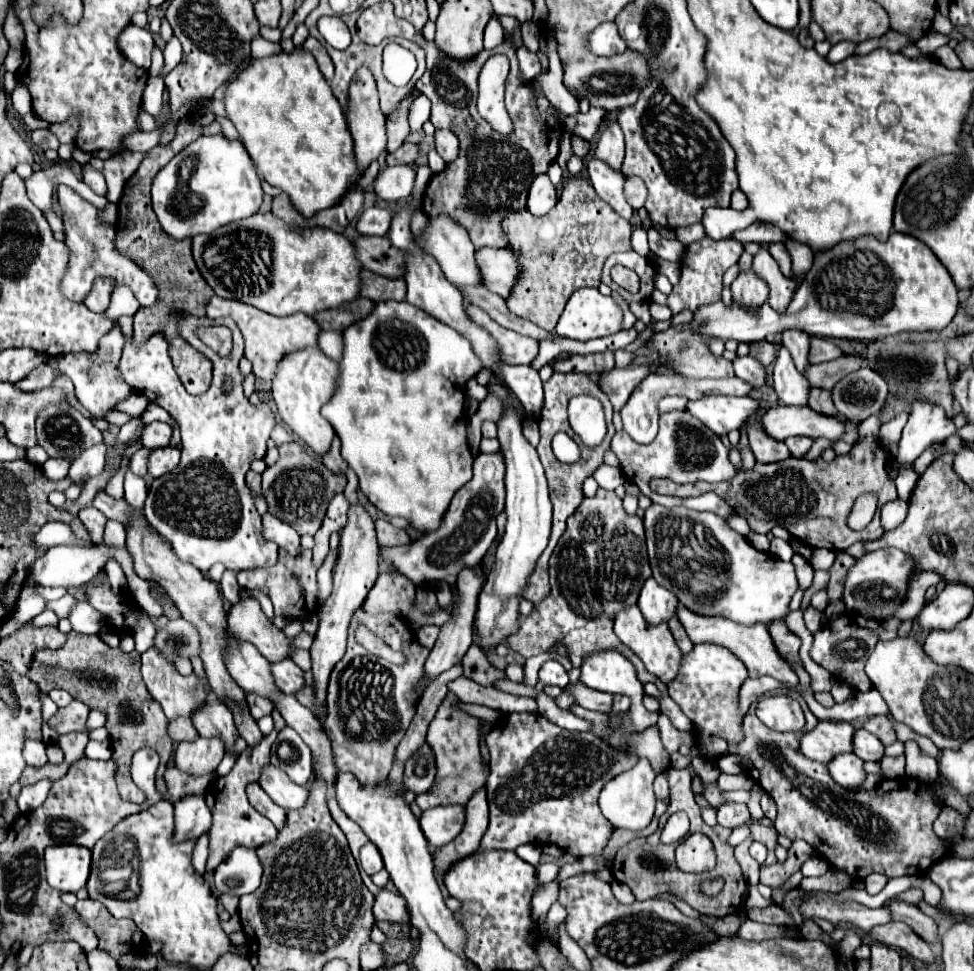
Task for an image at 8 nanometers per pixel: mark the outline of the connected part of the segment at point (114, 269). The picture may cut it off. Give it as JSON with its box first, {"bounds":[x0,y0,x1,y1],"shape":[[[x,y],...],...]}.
{"bounds":[58,184,158,306],"shape":[[[63,184],[58,186],[58,202],[62,208],[62,220],[66,226],[66,246],[70,248],[70,264],[62,282],[62,292],[68,298],[82,302],[90,294],[96,278],[110,278],[114,280],[116,286],[130,286],[140,306],[152,306],[158,298],[158,288],[154,280],[142,268],[134,266],[130,258],[114,250],[116,232],[114,228],[106,228],[100,224],[98,208],[86,202],[84,198],[80,198],[72,188]]]}

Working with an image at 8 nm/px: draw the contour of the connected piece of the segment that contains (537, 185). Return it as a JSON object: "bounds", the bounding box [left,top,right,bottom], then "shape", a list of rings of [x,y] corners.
{"bounds":[528,174,556,216],"shape":[[[538,174],[528,190],[528,210],[536,216],[546,214],[556,204],[556,188],[546,174]]]}

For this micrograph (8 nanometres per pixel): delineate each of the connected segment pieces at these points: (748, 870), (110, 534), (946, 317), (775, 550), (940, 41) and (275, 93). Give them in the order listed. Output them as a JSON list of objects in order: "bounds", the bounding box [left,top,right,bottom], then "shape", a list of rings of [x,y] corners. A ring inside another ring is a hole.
[{"bounds":[734,836,760,886],"shape":[[[752,836],[746,838],[744,844],[740,844],[738,848],[734,848],[734,856],[736,856],[736,862],[740,864],[740,868],[742,868],[744,876],[746,876],[746,880],[748,880],[752,886],[756,886],[756,884],[758,884],[758,870],[760,870],[760,864],[748,854],[748,848],[750,848],[752,842],[754,842]]]},{"bounds":[104,520,126,546],"shape":[[[108,520],[106,522],[106,532],[104,532],[104,542],[110,546],[122,546],[126,540],[126,530],[120,522]]]},{"bounds":[788,232,958,340],"shape":[[[892,232],[890,238],[886,242],[878,242],[872,236],[862,236],[856,238],[852,242],[840,242],[838,246],[834,246],[828,252],[818,252],[812,270],[804,276],[806,282],[802,282],[802,286],[806,288],[798,288],[794,294],[794,302],[788,306],[790,310],[790,318],[798,318],[798,330],[802,330],[802,326],[806,326],[806,322],[810,322],[810,318],[814,318],[814,336],[820,338],[846,338],[846,340],[878,340],[878,338],[886,338],[890,334],[898,334],[898,332],[926,332],[926,330],[942,330],[946,328],[952,318],[958,312],[958,288],[954,286],[954,282],[950,280],[948,270],[942,266],[942,262],[934,256],[934,252],[930,252],[930,248],[924,242],[918,242],[916,238],[910,238],[906,234],[900,232]]]},{"bounds":[770,538,794,562],"shape":[[[772,538],[770,540],[770,554],[776,556],[776,558],[780,558],[780,560],[784,560],[784,562],[788,562],[788,560],[792,560],[794,550],[792,550],[792,546],[786,540]]]},{"bounds":[914,32,948,56],"shape":[[[928,32],[928,34],[924,34],[920,40],[916,40],[914,46],[916,46],[924,56],[930,56],[930,54],[934,54],[936,48],[940,48],[940,46],[944,46],[944,44],[948,44],[948,36],[936,34],[936,32]]]},{"bounds":[224,48,364,218],"shape":[[[298,48],[292,54],[280,52],[270,58],[252,60],[230,82],[224,104],[228,118],[240,132],[240,140],[248,150],[260,178],[264,178],[270,186],[284,190],[298,214],[310,218],[326,208],[336,206],[342,196],[364,176],[364,170],[360,170],[356,164],[354,140],[348,130],[342,106],[334,98],[312,54],[306,54]]]}]

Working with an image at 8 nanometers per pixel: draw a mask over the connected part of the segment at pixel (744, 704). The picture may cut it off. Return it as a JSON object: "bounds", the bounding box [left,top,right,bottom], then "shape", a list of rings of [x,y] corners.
{"bounds":[740,678,782,716],"shape":[[[748,678],[740,688],[740,714],[744,716],[756,698],[760,698],[764,692],[778,688],[778,686],[782,686],[782,684],[774,682],[774,678],[758,678],[758,680]]]}

